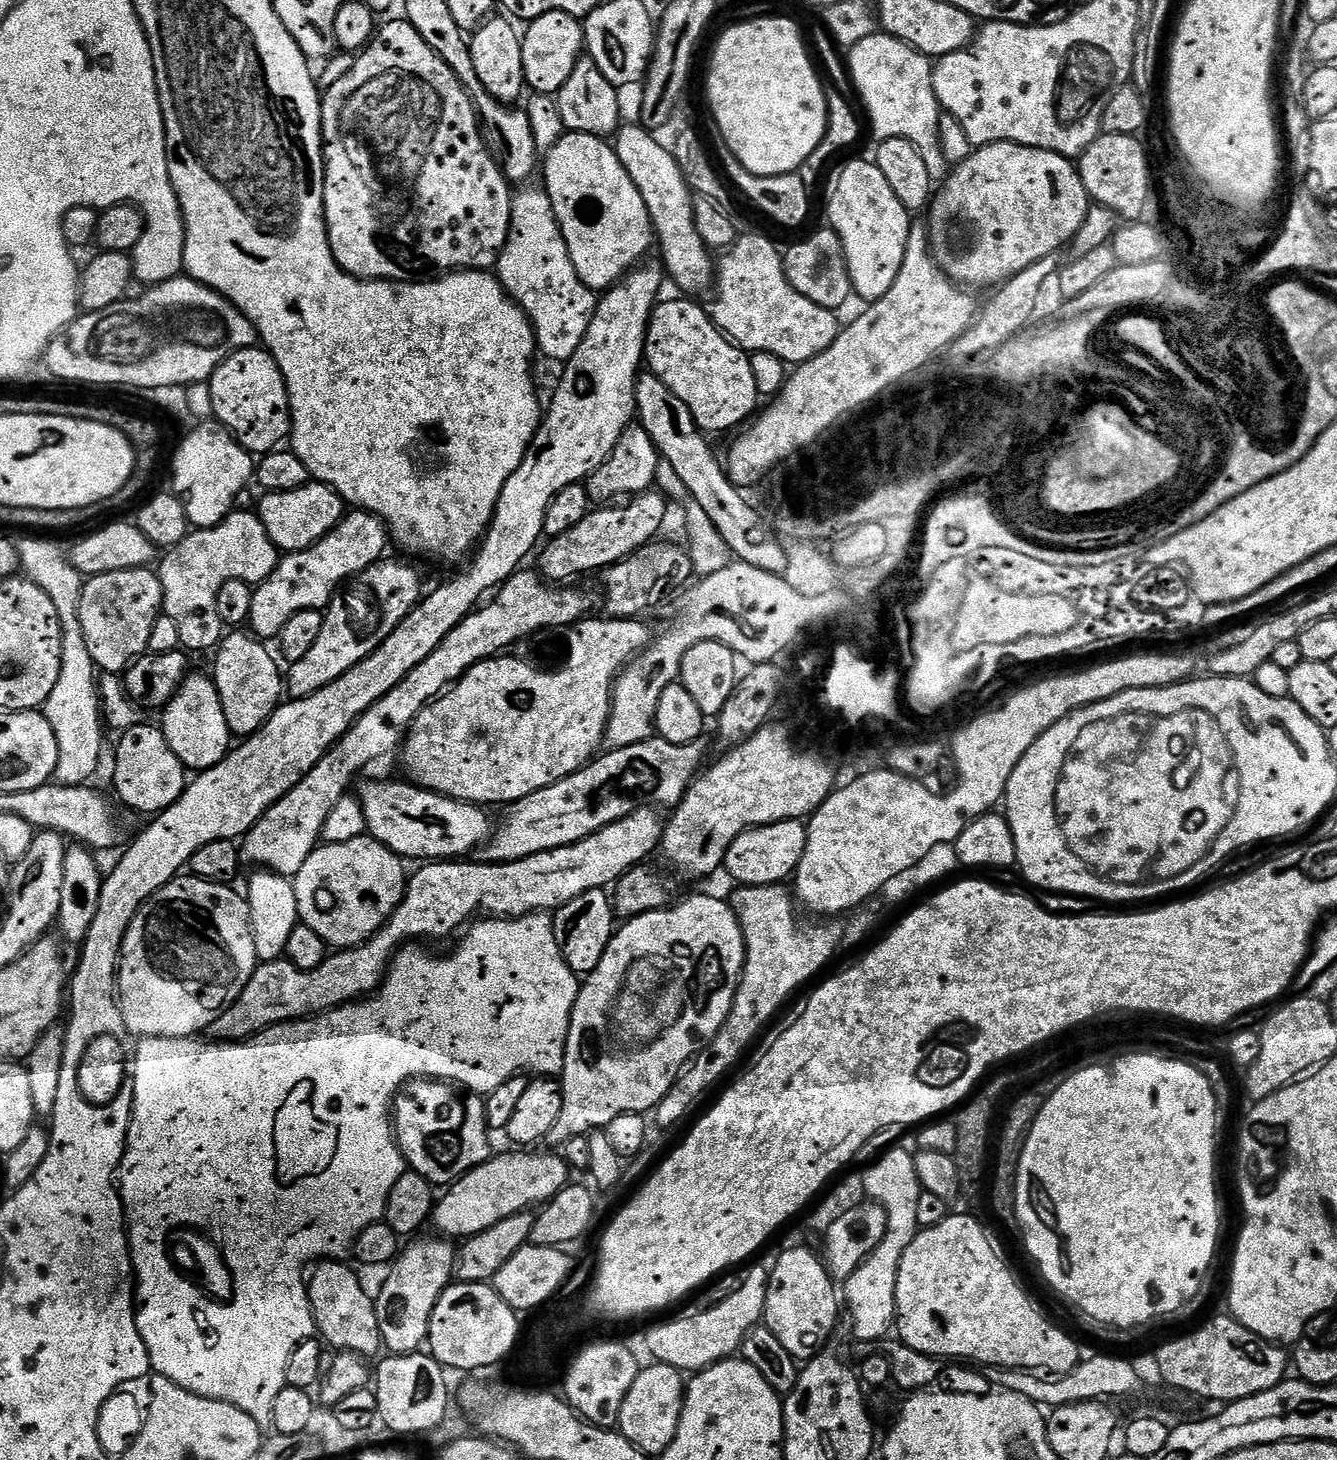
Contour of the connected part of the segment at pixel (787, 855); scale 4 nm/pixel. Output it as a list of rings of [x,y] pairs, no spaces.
[[[783,820],[777,824],[764,824],[760,828],[748,828],[738,838],[734,838],[734,842],[730,846],[730,850],[726,854],[722,868],[728,876],[740,886],[770,886],[771,884],[783,885],[784,879],[791,877],[797,866],[800,864],[802,854],[806,850],[806,838],[808,837],[808,829],[804,820]]]

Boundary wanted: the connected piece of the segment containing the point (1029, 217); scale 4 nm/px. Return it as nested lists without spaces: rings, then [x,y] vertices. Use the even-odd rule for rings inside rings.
[[[1009,140],[998,142],[997,144],[987,144],[985,148],[976,148],[972,155],[967,156],[961,164],[955,165],[951,169],[948,179],[939,185],[938,191],[933,195],[930,205],[932,217],[928,220],[932,226],[932,228],[930,227],[930,251],[936,257],[936,263],[944,269],[944,273],[961,285],[972,286],[968,284],[977,284],[980,288],[986,287],[987,284],[1000,286],[1005,281],[1010,280],[1012,276],[1016,276],[1020,271],[1034,266],[1036,262],[1046,258],[1047,255],[1059,253],[1067,240],[1068,243],[1075,241],[1078,230],[1084,225],[1084,219],[1088,217],[1089,207],[1090,197],[1080,177],[1080,169],[1069,157],[1059,156],[1057,152],[1051,152],[1050,150],[1022,146]]]

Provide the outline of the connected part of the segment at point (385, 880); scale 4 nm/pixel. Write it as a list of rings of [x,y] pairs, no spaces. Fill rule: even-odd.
[[[367,834],[354,838],[354,842],[321,843],[312,851],[310,858],[306,858],[302,870],[298,870],[294,877],[299,919],[333,949],[355,948],[376,935],[403,902],[406,871],[400,864],[403,864],[401,857]]]

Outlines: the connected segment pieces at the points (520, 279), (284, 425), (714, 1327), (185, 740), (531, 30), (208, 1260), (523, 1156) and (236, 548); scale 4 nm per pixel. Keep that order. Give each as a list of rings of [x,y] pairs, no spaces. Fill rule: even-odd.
[[[532,186],[521,187],[524,189],[513,195],[510,234],[500,252],[494,275],[527,314],[536,331],[539,355],[566,362],[574,350],[578,350],[590,327],[598,296],[582,282],[582,278],[578,278],[578,270],[574,270],[574,262],[570,262],[570,250],[566,250],[566,238],[562,238],[547,191],[540,186],[528,187]]]
[[[263,347],[243,348],[230,354],[230,358],[226,358],[226,362],[222,362],[218,370],[214,370],[212,379],[207,381],[207,384],[210,388],[210,397],[213,399],[213,417],[223,424],[248,452],[253,454],[275,452],[283,445],[280,444],[283,440],[285,443],[289,439],[292,431],[292,411],[286,382],[278,362]]]
[[[756,1264],[745,1274],[744,1281],[713,1308],[708,1308],[705,1312],[696,1312],[693,1316],[680,1316],[677,1320],[654,1325],[644,1340],[649,1354],[652,1355],[651,1359],[669,1364],[671,1368],[677,1368],[681,1374],[695,1374],[712,1364],[735,1357],[746,1334],[763,1321],[768,1273],[767,1267]]]
[[[190,672],[180,684],[180,688],[167,706],[161,711],[160,727],[164,732],[167,744],[187,771],[201,772],[212,769],[225,759],[231,751],[234,737],[226,722],[225,711],[222,710],[221,696],[218,694],[215,679]]]
[[[551,12],[542,14],[542,18],[531,21],[525,28],[528,29],[523,29],[520,42],[525,85],[536,94],[560,92],[585,51],[583,23],[565,12]]]
[[[532,912],[529,916],[518,916],[515,918],[480,918],[475,921],[463,933],[464,941],[453,950],[452,956],[435,956],[432,952],[427,952],[427,947],[421,946],[416,942],[408,942],[397,951],[392,957],[387,972],[384,974],[384,982],[376,989],[375,993],[359,1002],[344,1004],[341,1008],[334,1008],[330,1012],[321,1012],[319,1016],[309,1016],[302,1020],[293,1020],[286,1024],[275,1024],[272,1028],[267,1028],[265,1032],[251,1040],[239,1042],[209,1042],[204,1038],[193,1038],[183,1036],[182,1038],[154,1038],[153,1036],[141,1039],[136,1048],[136,1061],[131,1061],[130,1067],[134,1074],[134,1098],[132,1099],[132,1121],[128,1127],[128,1140],[124,1143],[124,1157],[120,1163],[118,1173],[118,1191],[121,1200],[124,1201],[124,1215],[126,1217],[126,1227],[128,1230],[128,1246],[132,1249],[132,1266],[134,1269],[134,1299],[138,1305],[136,1310],[136,1325],[138,1334],[142,1334],[142,1342],[148,1351],[148,1357],[152,1363],[151,1371],[157,1376],[170,1378],[178,1386],[190,1390],[199,1396],[205,1396],[211,1400],[221,1400],[227,1404],[238,1406],[262,1430],[272,1428],[274,1422],[274,1402],[278,1394],[288,1387],[286,1378],[286,1366],[290,1362],[290,1354],[304,1340],[311,1340],[317,1335],[316,1319],[310,1306],[308,1297],[308,1282],[306,1273],[310,1266],[317,1262],[326,1260],[343,1261],[344,1256],[353,1251],[356,1240],[366,1226],[381,1223],[384,1219],[386,1202],[390,1190],[394,1190],[394,1182],[406,1171],[406,1161],[400,1152],[400,1145],[396,1142],[394,1135],[394,1121],[392,1118],[392,1106],[399,1094],[400,1088],[408,1081],[417,1078],[427,1078],[430,1080],[442,1080],[451,1082],[453,1085],[466,1088],[469,1092],[487,1094],[498,1090],[502,1082],[506,1082],[511,1076],[517,1075],[521,1070],[528,1074],[535,1074],[540,1078],[556,1078],[564,1071],[564,1055],[566,1054],[566,1042],[568,1041],[568,1024],[572,1021],[572,1011],[574,1002],[580,993],[581,981],[577,973],[570,970],[570,966],[562,958],[562,950],[554,938],[552,929],[552,916],[546,912]]]
[[[512,1150],[516,1152],[504,1152],[493,1155],[484,1164],[479,1164],[471,1172],[467,1172],[460,1177],[455,1184],[447,1189],[444,1197],[435,1201],[432,1209],[431,1223],[436,1224],[435,1231],[444,1238],[467,1238],[477,1236],[482,1230],[502,1222],[519,1212],[526,1212],[535,1209],[537,1206],[543,1206],[557,1196],[569,1183],[570,1169],[567,1160],[563,1155],[552,1152],[536,1152],[540,1150]]]
[[[233,510],[213,528],[189,531],[185,540],[167,549],[163,556],[158,567],[164,599],[162,612],[178,626],[180,648],[192,653],[215,649],[222,639],[226,628],[218,618],[218,590],[222,585],[241,580],[259,586],[276,569],[278,550],[255,511]]]

